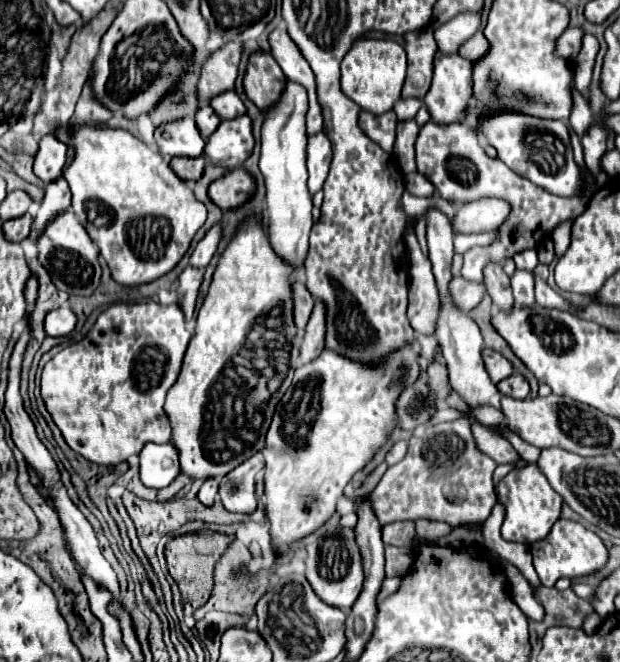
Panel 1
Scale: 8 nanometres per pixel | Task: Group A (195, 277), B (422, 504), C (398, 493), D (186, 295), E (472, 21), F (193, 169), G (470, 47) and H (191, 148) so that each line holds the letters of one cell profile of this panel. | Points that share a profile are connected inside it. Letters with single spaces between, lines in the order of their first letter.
A D
B C
E
F
G
H

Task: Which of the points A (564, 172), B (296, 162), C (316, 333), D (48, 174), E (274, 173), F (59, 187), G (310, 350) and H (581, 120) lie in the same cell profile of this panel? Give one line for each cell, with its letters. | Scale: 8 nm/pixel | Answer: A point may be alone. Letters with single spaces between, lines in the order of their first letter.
A
B E
C G
D
F
H

